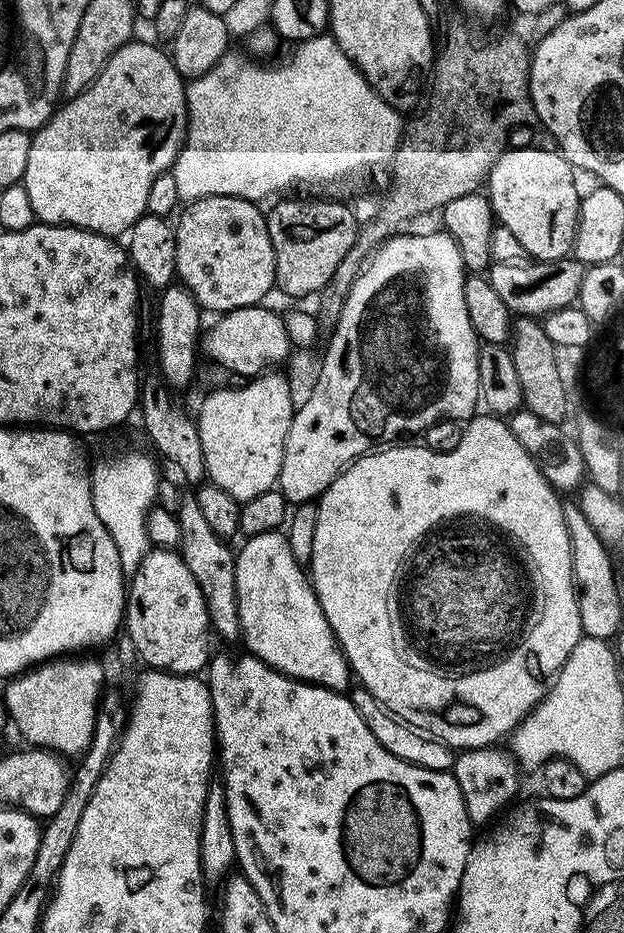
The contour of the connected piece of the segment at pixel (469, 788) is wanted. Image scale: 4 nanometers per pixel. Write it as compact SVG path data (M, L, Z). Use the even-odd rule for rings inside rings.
M500 746L469 748L452 761L450 771L458 782L458 790L462 790L462 802L466 802L466 814L473 826L480 826L487 820L495 821L517 799L522 769L511 751L502 749Z

